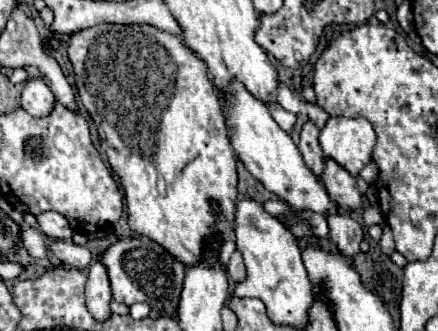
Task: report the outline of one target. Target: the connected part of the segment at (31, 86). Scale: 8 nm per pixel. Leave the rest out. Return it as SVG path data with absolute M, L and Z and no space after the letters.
M30 78L24 82L22 90L22 108L34 116L34 118L44 118L52 112L56 98L48 84L42 78Z

